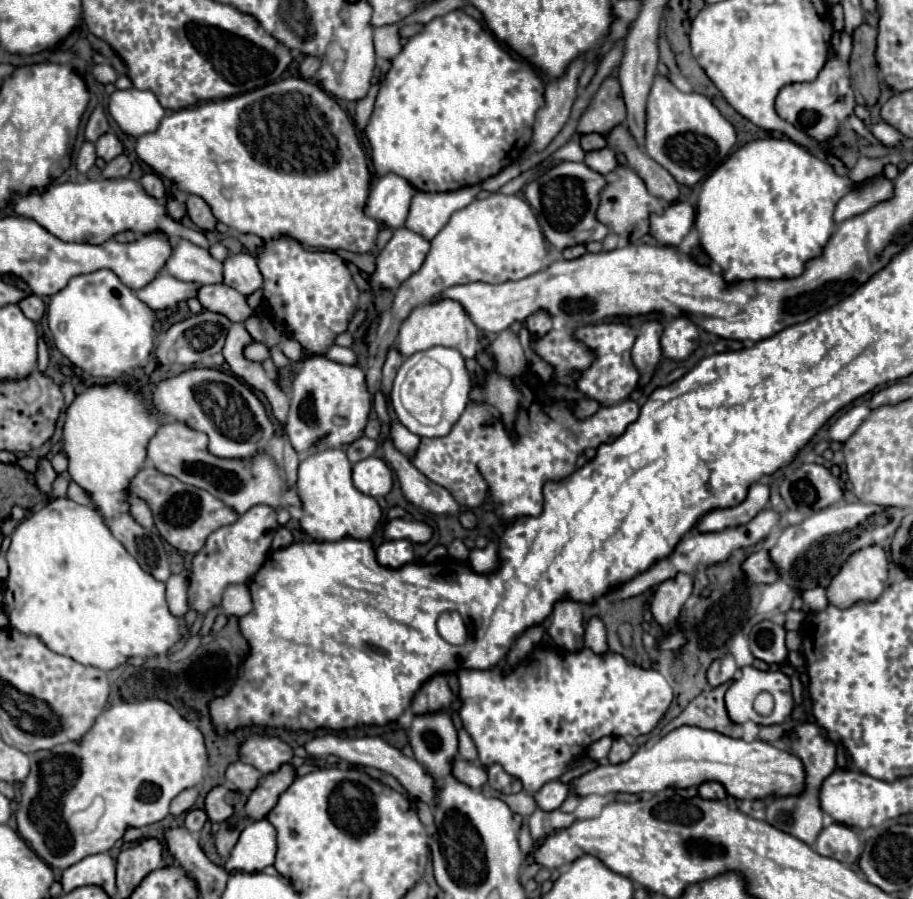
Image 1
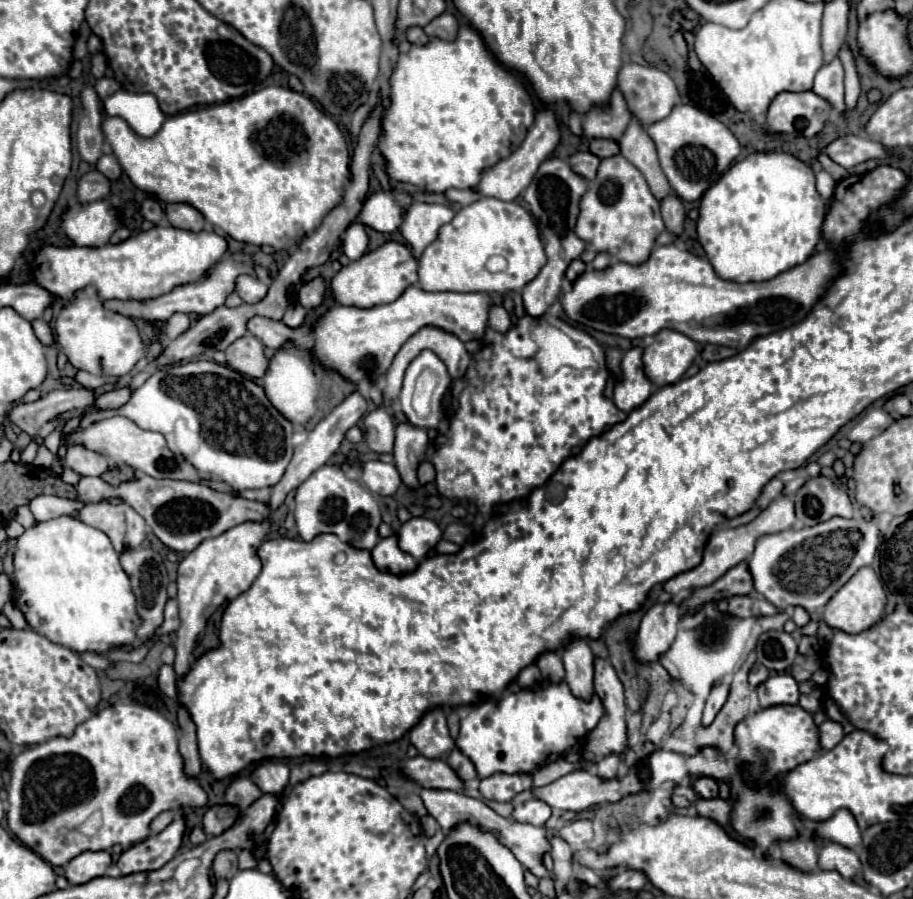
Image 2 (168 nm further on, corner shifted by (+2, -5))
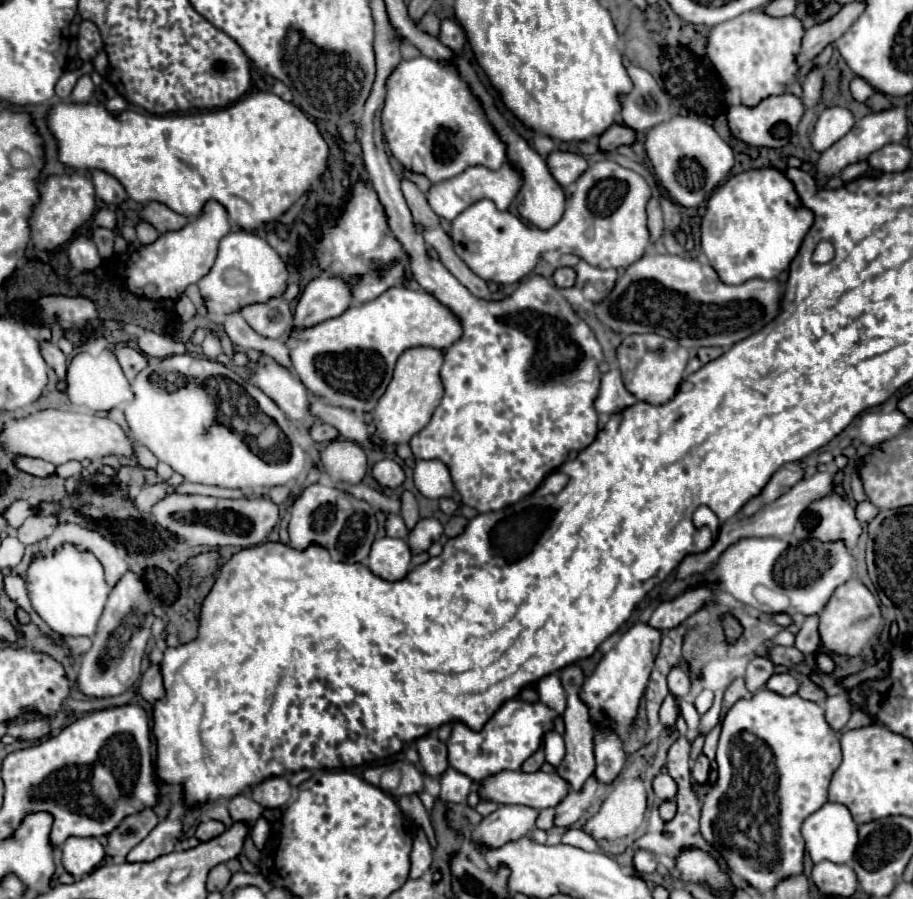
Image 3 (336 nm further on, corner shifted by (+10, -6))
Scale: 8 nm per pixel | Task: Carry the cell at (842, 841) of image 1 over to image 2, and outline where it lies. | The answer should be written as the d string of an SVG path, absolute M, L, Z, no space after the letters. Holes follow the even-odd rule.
M828 842L820 850L818 866L822 870L838 870L838 874L842 874L842 878L852 878L860 868L860 860L854 854L854 850L848 850L844 846L840 846L840 844Z

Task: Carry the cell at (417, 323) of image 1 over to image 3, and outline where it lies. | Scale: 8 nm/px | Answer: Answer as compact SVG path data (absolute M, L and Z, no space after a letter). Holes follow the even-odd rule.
M422 345L410 347L398 357L394 367L394 377L374 409L374 425L378 429L378 435L386 443L394 443L394 445L406 443L422 427L426 427L426 423L430 421L434 409L438 407L444 395L444 385L440 377L442 363L444 363L444 353L440 349L422 347Z

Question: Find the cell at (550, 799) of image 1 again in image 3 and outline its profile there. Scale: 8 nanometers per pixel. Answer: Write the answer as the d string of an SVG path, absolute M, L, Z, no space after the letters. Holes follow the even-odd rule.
M500 805L494 813L482 819L480 825L474 827L474 835L482 839L482 843L490 843L490 847L498 847L498 843L508 843L510 839L520 839L534 829L538 811L526 805Z

